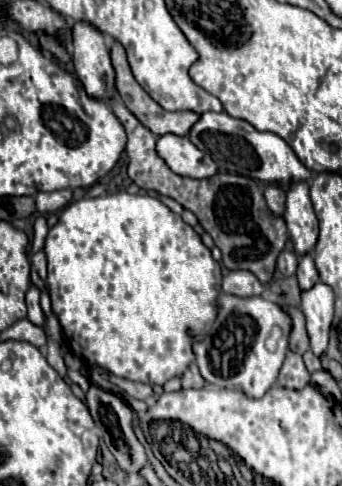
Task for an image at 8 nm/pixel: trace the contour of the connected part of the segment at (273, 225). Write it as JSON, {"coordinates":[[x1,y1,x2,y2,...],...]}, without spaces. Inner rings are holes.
{"coordinates":[[108,98,108,106,112,106,112,112,128,134,128,176,132,182,142,190,156,190,162,196,170,196,186,210,194,212,202,228,214,238,214,244,220,248,222,264,228,270,250,270,258,276,258,280,262,280,262,284,266,284,274,274,278,252,282,252,288,240,288,230,284,218,274,216,268,210,260,182,224,170,202,180,178,176,170,172,170,168,166,168,166,162,154,152,156,136,146,126,142,126,142,122,122,104,122,100]]}

